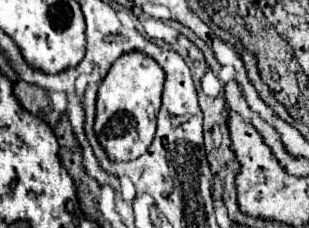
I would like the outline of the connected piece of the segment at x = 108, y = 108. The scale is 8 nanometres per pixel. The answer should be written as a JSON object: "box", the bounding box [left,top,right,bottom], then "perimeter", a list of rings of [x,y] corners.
{"box":[94,51,164,161],"perimeter":[[[128,51],[114,61],[98,89],[94,123],[98,141],[112,161],[132,161],[150,147],[156,131],[156,113],[162,105],[162,91],[164,69],[146,53]]]}

